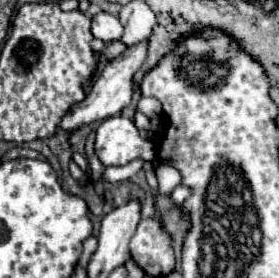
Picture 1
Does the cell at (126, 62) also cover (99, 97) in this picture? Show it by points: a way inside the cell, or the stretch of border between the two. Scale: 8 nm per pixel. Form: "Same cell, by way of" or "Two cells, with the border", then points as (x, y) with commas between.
Same cell, by way of (113, 82)

